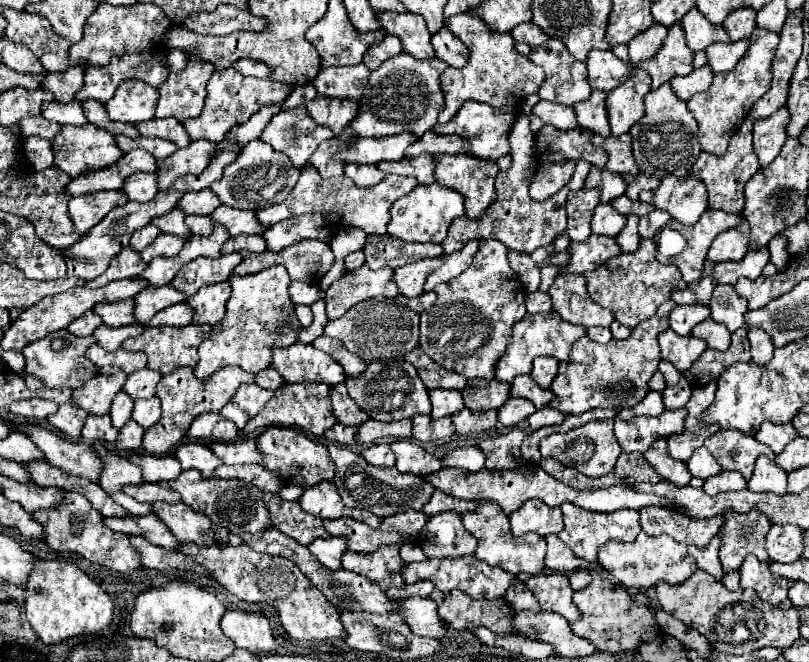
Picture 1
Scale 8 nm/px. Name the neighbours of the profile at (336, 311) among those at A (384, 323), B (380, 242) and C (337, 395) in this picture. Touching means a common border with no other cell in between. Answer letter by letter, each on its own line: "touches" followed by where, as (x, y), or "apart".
A: touches (362, 301)
B: touches (378, 268)
C: apart

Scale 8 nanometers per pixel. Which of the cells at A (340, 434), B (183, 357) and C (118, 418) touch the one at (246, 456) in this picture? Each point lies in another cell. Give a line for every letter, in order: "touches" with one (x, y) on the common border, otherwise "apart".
A: apart
B: apart
C: apart

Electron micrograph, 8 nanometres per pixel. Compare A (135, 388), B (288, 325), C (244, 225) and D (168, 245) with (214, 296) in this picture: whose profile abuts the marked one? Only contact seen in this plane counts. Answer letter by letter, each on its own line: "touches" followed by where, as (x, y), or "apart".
A: apart
B: touches (226, 304)
C: apart
D: apart

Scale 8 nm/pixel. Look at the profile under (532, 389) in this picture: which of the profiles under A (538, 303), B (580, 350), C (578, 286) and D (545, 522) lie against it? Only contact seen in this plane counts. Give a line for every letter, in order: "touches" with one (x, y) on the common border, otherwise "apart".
A: apart
B: touches (554, 395)
C: apart
D: apart

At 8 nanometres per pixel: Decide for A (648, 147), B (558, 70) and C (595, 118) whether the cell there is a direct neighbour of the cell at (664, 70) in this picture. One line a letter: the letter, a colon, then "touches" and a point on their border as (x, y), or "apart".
A: touches (659, 86)
B: apart
C: apart

